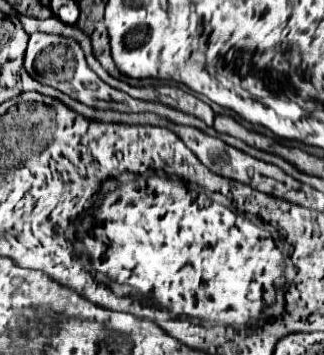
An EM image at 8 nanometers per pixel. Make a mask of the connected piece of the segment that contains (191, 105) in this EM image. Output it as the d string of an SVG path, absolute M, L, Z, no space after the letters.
M88 50L88 54L86 54L86 62L88 62L88 66L90 66L106 84L110 84L112 88L120 88L120 90L124 90L126 94L130 94L130 96L134 96L134 98L158 100L158 102L168 104L168 106L172 106L172 108L176 108L176 110L182 110L182 112L186 112L186 114L192 114L192 116L204 120L206 124L212 124L212 120L214 120L214 112L212 112L212 108L210 108L206 102L198 100L196 96L192 96L190 92L184 92L184 90L178 88L178 86L168 86L168 84L164 84L164 86L136 86L136 88L134 88L134 86L130 86L130 84L126 84L126 82L122 82L122 80L112 78L112 76L100 66L100 62L94 58L92 50Z

